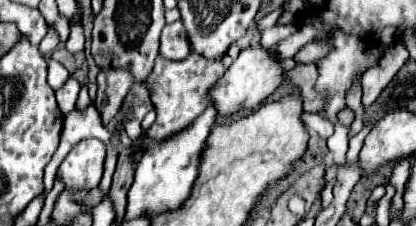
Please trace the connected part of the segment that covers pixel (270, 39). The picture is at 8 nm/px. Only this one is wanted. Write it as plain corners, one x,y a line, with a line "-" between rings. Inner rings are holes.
290,22
286,25
274,25
262,32
260,43
263,48
271,48
274,44
278,43
282,39
287,38
291,34
294,34
299,29
299,26
295,22

